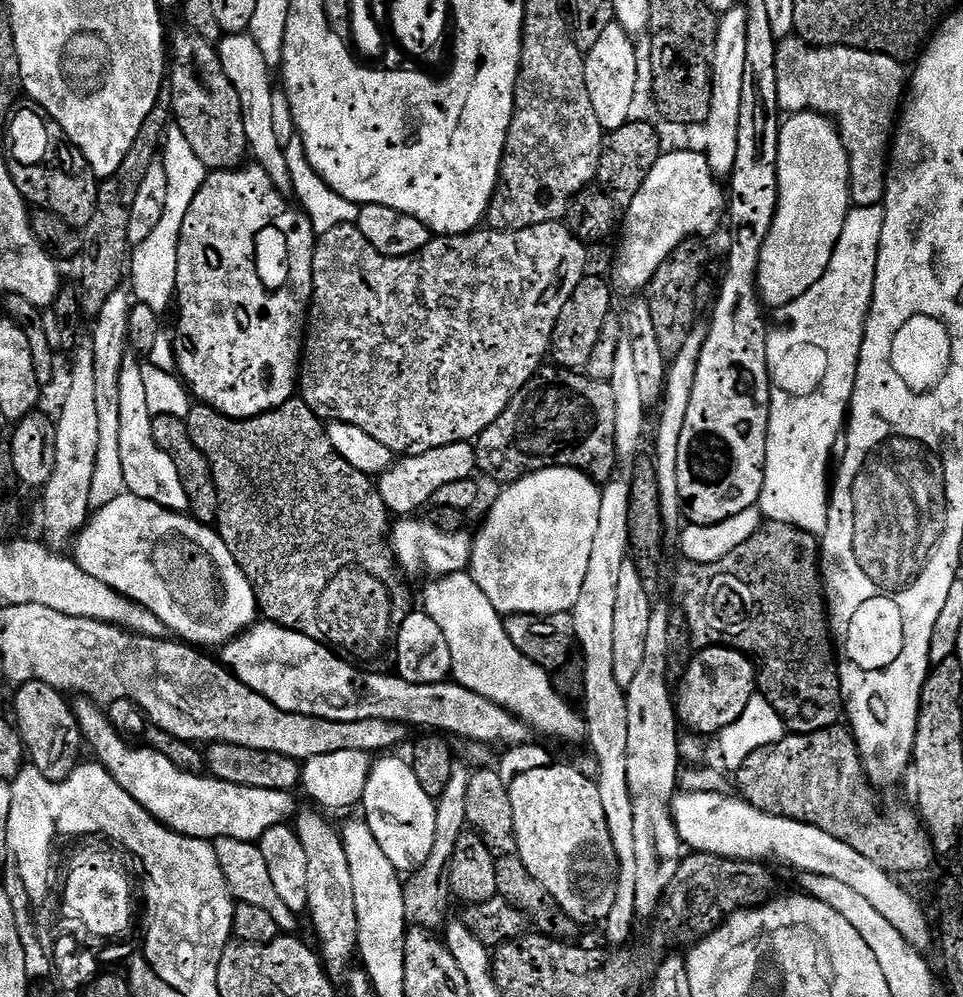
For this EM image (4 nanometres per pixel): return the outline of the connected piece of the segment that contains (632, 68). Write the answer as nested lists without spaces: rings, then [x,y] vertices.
[[[613,22],[606,26],[606,30],[602,30],[602,34],[598,34],[598,42],[594,42],[594,46],[584,56],[584,82],[590,96],[590,106],[605,133],[618,130],[623,124],[629,123],[633,115],[632,103],[636,100],[636,48],[632,45],[632,40],[633,37],[622,25]]]

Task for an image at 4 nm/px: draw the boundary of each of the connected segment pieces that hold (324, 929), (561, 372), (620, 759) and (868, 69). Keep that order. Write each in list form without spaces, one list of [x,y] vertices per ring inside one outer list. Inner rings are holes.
[[[297,811],[294,816],[294,831],[306,854],[306,912],[307,915],[312,915],[312,924],[316,927],[317,938],[320,939],[319,955],[329,973],[343,973],[358,952],[356,911],[344,842],[340,839],[339,831],[335,827],[332,829],[327,820],[316,812]]]
[[[559,366],[548,367],[541,367],[540,371],[534,373],[528,380],[530,386],[526,386],[526,390],[519,390],[506,406],[506,410],[502,410],[502,414],[506,414],[500,416],[504,419],[504,426],[508,426],[508,422],[516,416],[516,412],[518,416],[520,412],[526,414],[524,420],[530,420],[528,426],[532,426],[532,430],[520,432],[524,436],[528,434],[524,440],[528,444],[524,444],[522,450],[540,456],[538,470],[579,468],[598,482],[607,481],[613,475],[611,472],[617,457],[614,444],[615,408],[610,384],[603,380],[593,380],[591,376],[576,370],[565,370]],[[528,412],[534,412],[534,418],[528,416]],[[534,422],[542,426],[540,428],[536,426],[534,430]]]
[[[617,478],[607,481],[601,489],[598,510],[598,526],[594,530],[592,546],[590,546],[590,559],[582,582],[581,593],[570,613],[574,626],[575,641],[579,651],[583,652],[584,670],[584,708],[582,714],[585,718],[586,742],[589,743],[598,764],[596,774],[597,788],[602,803],[602,810],[606,816],[607,829],[610,830],[613,859],[616,863],[615,883],[622,880],[624,866],[637,864],[637,851],[634,850],[634,808],[632,793],[629,790],[629,776],[626,770],[627,751],[627,719],[626,694],[623,687],[614,678],[614,605],[618,588],[618,578],[623,575],[628,556],[629,545],[629,506],[631,504],[631,485]]]
[[[799,38],[781,39],[776,46],[776,73],[778,74],[778,102],[785,113],[818,112],[836,125],[840,141],[850,162],[852,183],[850,200],[857,208],[874,208],[884,198],[886,161],[894,135],[894,125],[906,96],[905,65],[893,56],[877,52],[863,52],[857,48],[814,48]]]

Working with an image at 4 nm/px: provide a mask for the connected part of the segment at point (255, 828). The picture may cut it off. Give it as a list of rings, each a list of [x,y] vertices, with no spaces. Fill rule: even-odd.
[[[80,698],[71,705],[72,714],[76,717],[76,726],[80,730],[80,735],[92,747],[95,763],[101,764],[104,769],[142,806],[157,822],[165,828],[171,828],[173,832],[180,832],[184,836],[189,836],[195,840],[206,840],[214,842],[218,838],[238,838],[239,840],[259,841],[260,836],[267,828],[272,828],[276,824],[288,824],[293,819],[294,807],[292,808],[291,791],[280,792],[277,788],[266,790],[265,788],[247,788],[238,786],[234,782],[218,780],[211,774],[195,776],[189,772],[183,772],[166,754],[155,752],[147,746],[137,746],[121,736],[107,715],[102,711],[101,705],[94,700]]]

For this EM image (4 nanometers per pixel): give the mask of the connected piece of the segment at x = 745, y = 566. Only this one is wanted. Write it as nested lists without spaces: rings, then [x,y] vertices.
[[[768,520],[742,546],[718,562],[680,562],[676,568],[676,596],[688,619],[697,649],[723,646],[747,654],[756,665],[759,695],[765,696],[793,733],[807,734],[830,728],[842,716],[840,669],[830,631],[826,593],[820,570],[821,545],[811,532],[793,524]]]

